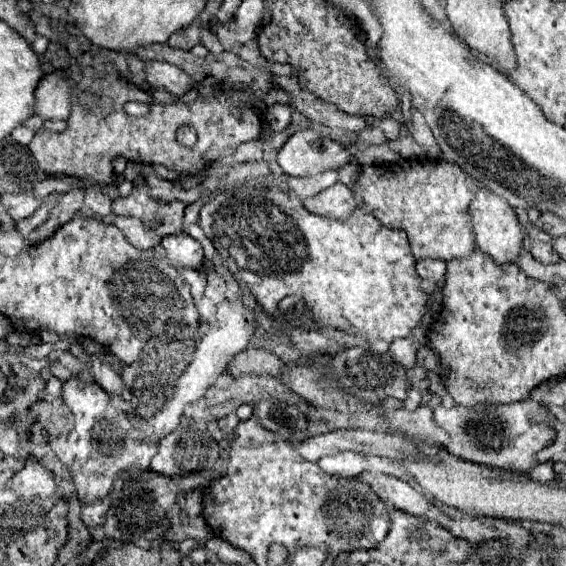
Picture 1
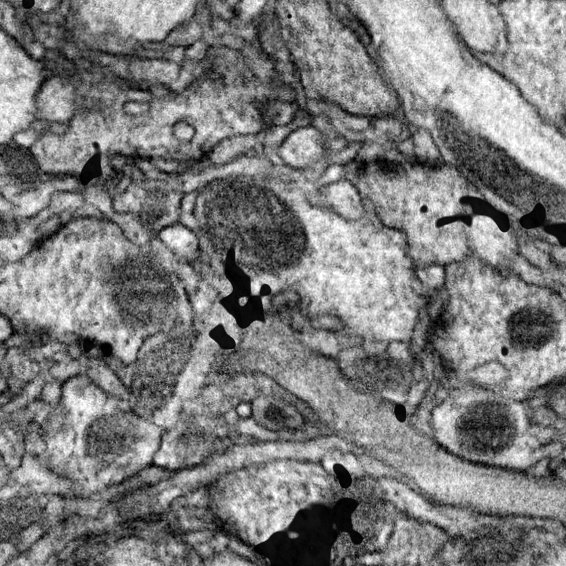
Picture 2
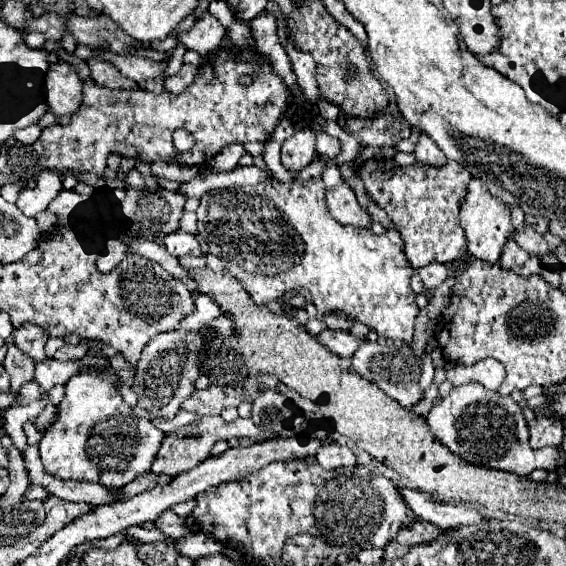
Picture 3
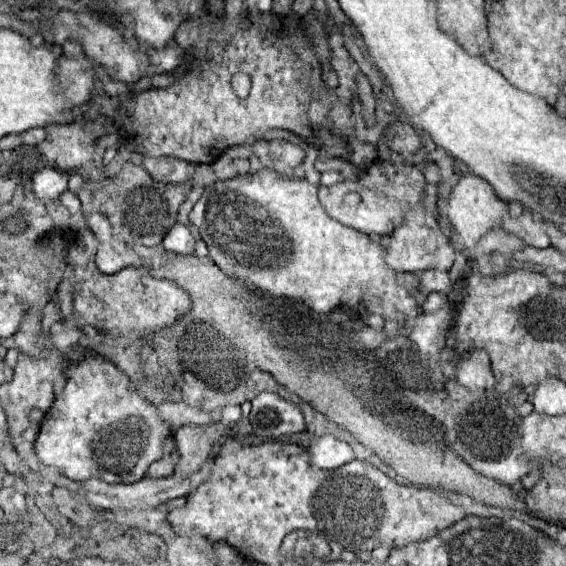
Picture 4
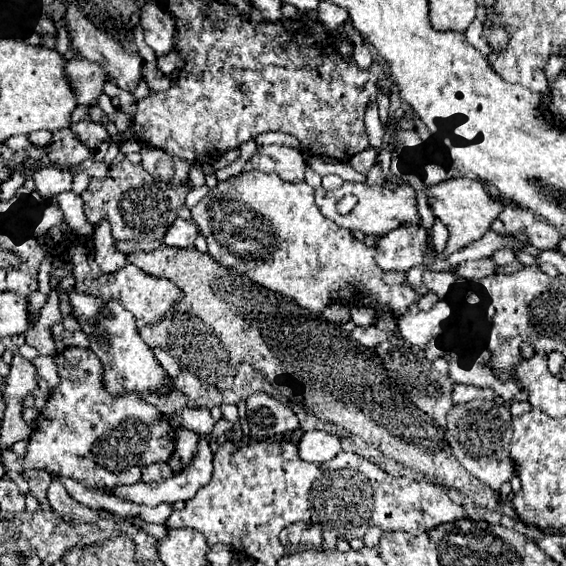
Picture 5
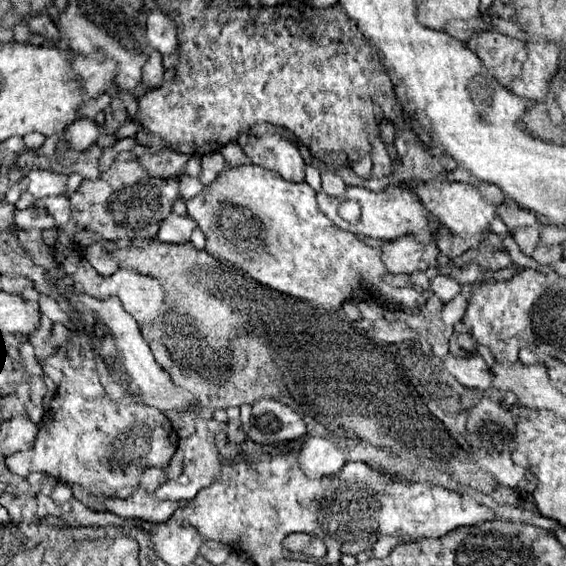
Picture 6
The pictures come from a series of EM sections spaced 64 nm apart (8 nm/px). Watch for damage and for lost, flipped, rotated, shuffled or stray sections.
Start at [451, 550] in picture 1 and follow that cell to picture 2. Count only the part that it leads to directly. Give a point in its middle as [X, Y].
[411, 543]

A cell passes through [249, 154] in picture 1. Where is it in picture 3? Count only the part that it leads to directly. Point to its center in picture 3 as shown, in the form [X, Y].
[227, 161]

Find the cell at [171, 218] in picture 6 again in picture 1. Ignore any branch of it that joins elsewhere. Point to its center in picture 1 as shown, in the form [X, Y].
[183, 251]

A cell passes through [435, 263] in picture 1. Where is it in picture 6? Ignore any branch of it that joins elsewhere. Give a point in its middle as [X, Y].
[445, 288]

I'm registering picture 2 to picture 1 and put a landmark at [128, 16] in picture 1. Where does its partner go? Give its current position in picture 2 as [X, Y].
[127, 18]

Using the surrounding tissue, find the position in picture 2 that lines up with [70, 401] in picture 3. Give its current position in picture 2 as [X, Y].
[68, 401]

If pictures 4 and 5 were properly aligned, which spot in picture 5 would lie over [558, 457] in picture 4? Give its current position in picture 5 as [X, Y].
[551, 461]

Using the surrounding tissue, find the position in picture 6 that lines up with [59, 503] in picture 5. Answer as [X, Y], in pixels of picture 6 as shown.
[66, 508]

